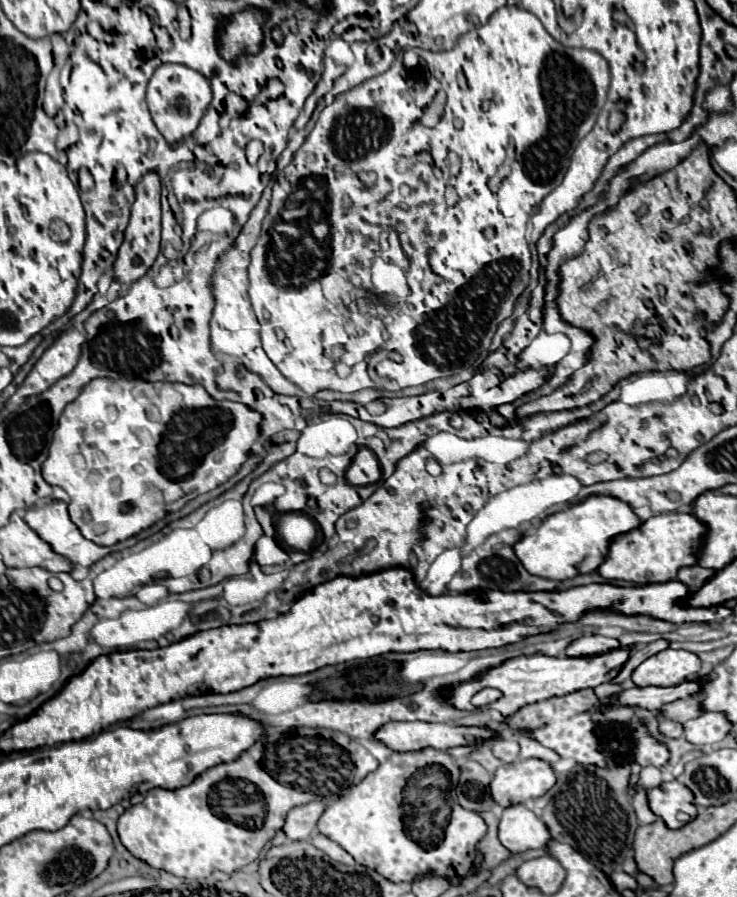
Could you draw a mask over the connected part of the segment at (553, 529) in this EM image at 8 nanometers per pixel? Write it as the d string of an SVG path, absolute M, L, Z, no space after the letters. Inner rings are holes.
M590 496L562 512L544 518L538 530L534 534L522 536L512 546L512 550L530 574L548 580L566 580L578 574L594 572L606 558L608 542L616 534L628 532L640 524L642 520L626 502L610 496Z

